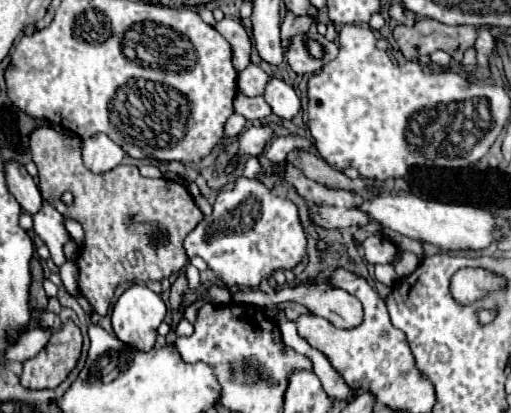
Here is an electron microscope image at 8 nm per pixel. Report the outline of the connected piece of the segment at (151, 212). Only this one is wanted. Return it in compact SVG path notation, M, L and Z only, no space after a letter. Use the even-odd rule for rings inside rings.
M47 125L31 133L29 147L39 169L43 197L65 219L79 221L85 231L85 245L77 259L79 289L97 315L107 315L119 283L163 281L189 263L183 239L197 227L203 213L185 185L169 179L147 179L133 165L117 165L107 173L95 175L81 161L81 139L65 137ZM65 191L73 193L71 205L61 201Z

